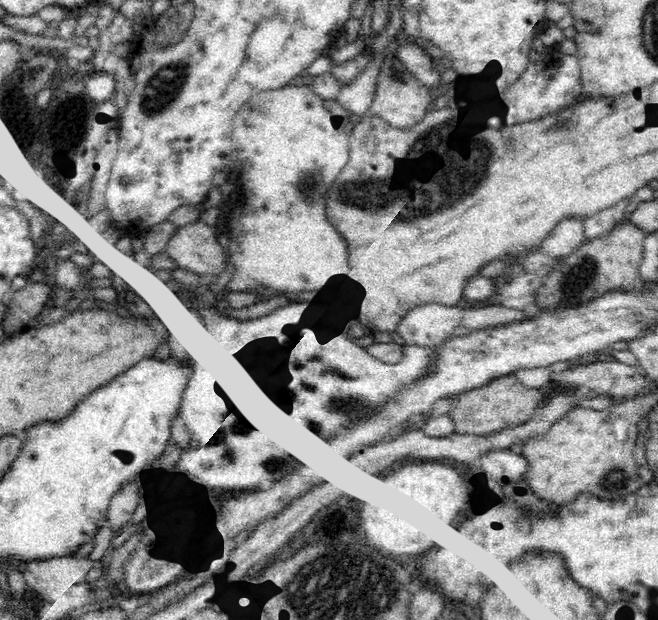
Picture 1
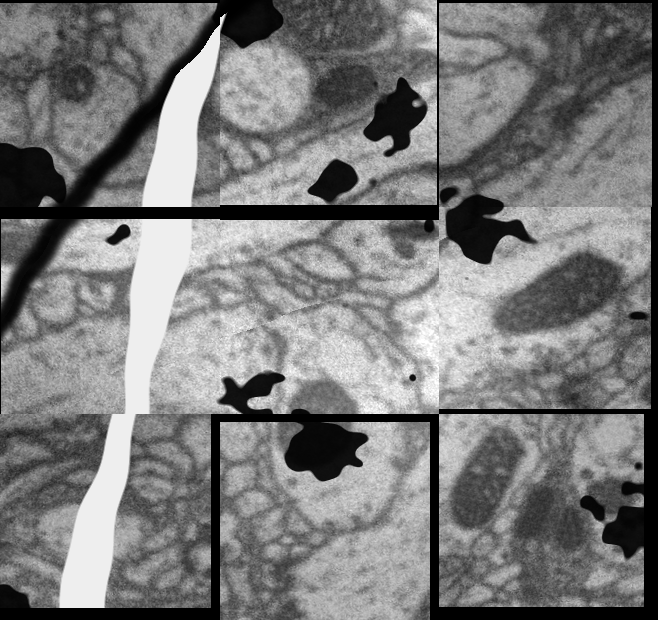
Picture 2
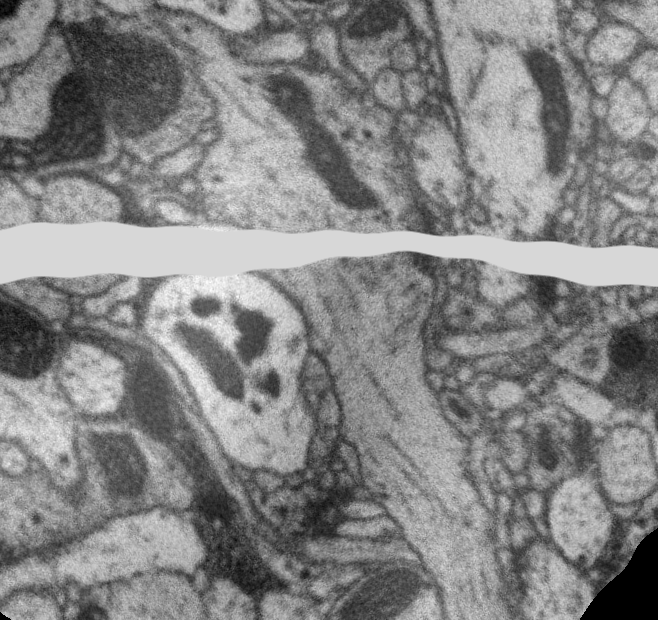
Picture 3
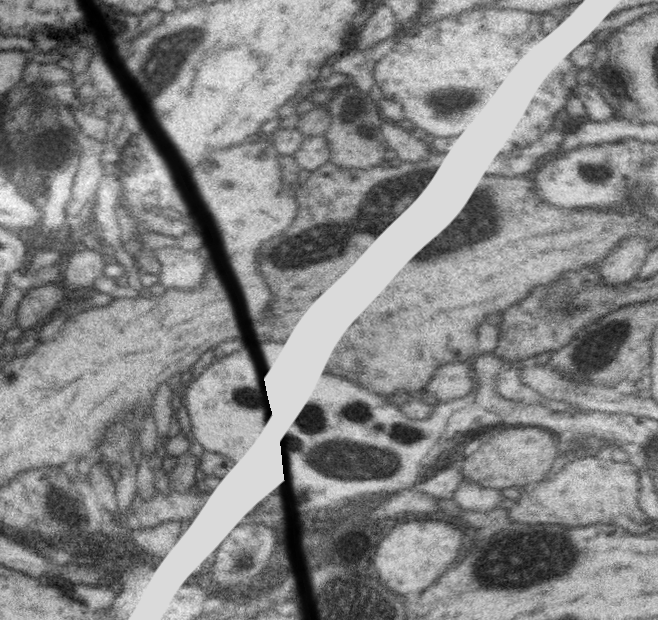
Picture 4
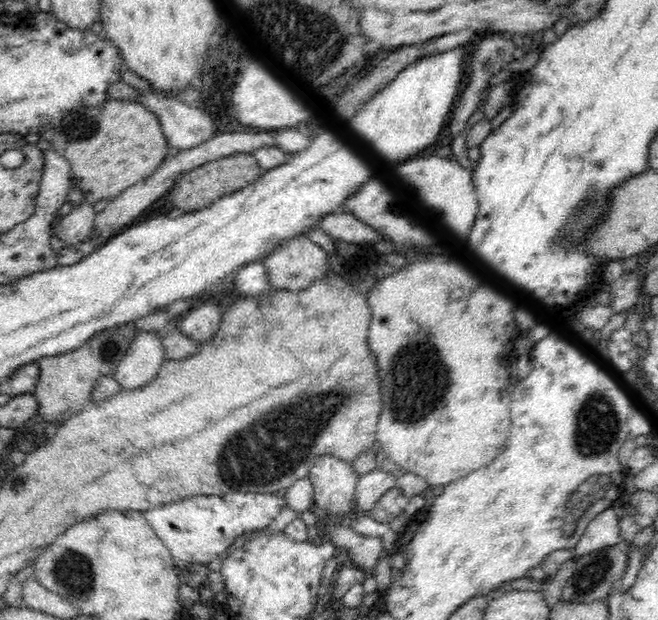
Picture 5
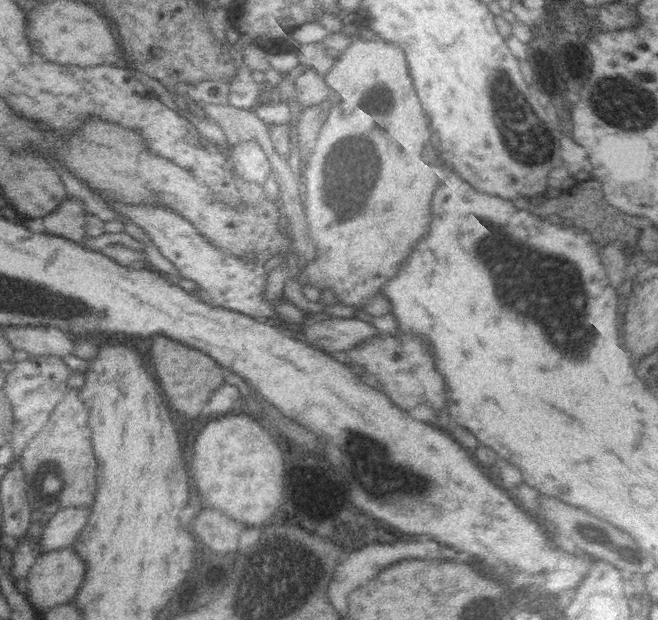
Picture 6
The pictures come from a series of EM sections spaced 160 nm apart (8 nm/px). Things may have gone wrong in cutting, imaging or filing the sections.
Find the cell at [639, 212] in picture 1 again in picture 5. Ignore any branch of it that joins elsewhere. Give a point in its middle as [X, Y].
[9, 417]

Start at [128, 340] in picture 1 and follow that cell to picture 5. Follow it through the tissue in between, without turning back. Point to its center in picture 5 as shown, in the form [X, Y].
[648, 208]

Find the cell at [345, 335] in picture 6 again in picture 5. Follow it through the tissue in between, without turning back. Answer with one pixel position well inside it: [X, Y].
[343, 225]

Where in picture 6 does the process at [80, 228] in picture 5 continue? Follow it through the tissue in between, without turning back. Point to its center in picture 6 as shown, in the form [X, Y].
[35, 389]

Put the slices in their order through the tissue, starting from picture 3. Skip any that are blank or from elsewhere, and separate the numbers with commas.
3, 4, 1, 5, 2, 6

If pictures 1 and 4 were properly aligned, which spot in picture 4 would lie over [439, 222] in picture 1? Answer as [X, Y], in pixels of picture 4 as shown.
[462, 268]

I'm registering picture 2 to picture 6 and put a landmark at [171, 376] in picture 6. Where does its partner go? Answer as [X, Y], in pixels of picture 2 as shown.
[139, 155]

